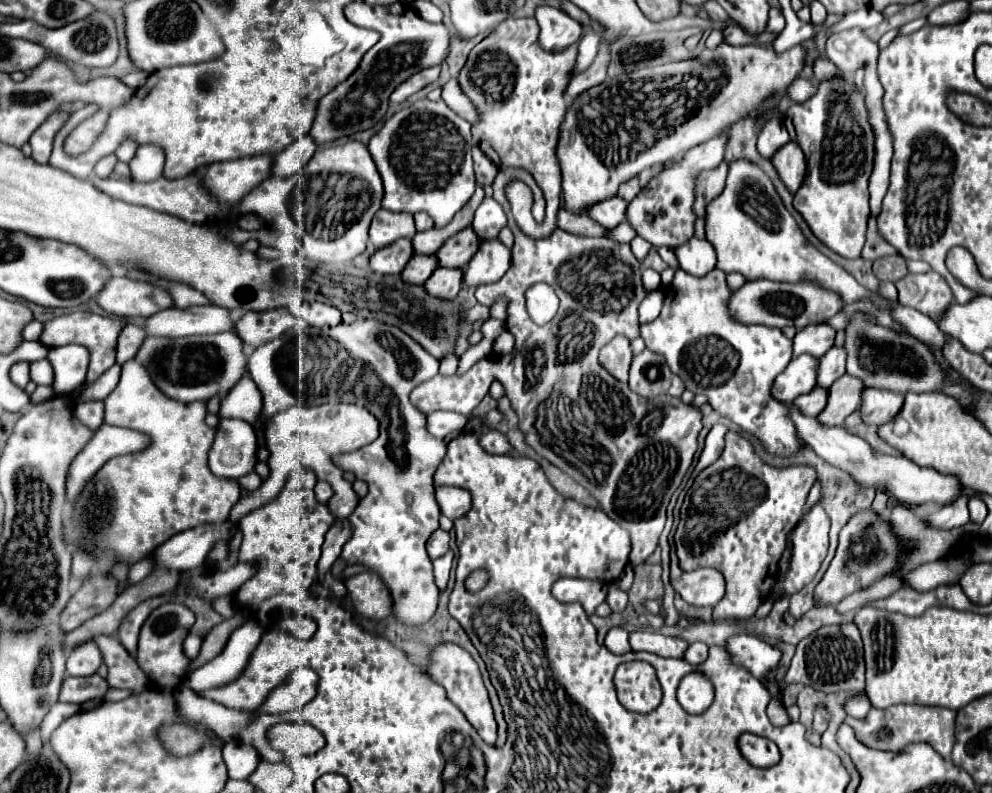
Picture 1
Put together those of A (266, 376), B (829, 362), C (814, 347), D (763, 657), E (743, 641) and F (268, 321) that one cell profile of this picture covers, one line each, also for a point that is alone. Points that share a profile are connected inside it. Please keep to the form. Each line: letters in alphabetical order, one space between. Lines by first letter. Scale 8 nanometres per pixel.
A
B
C
D E
F

